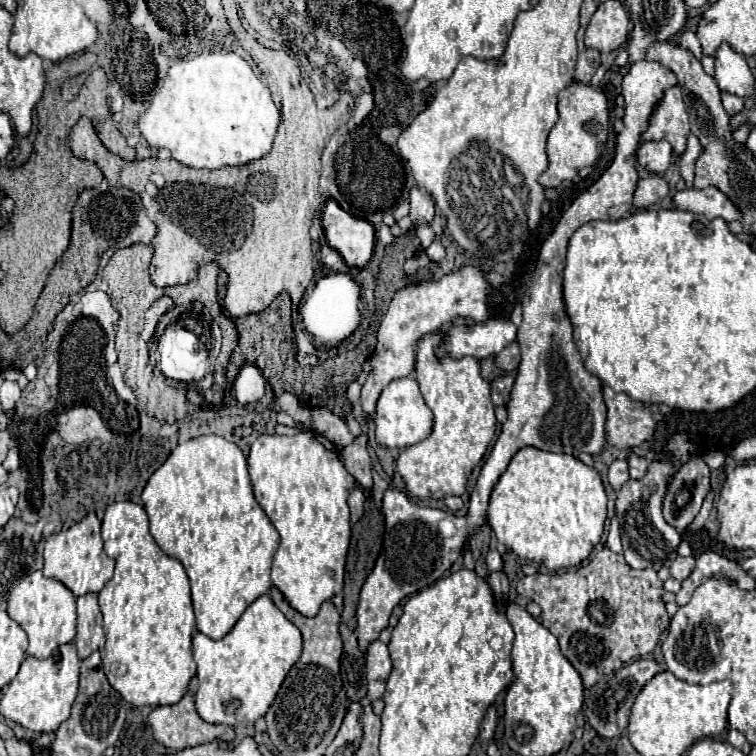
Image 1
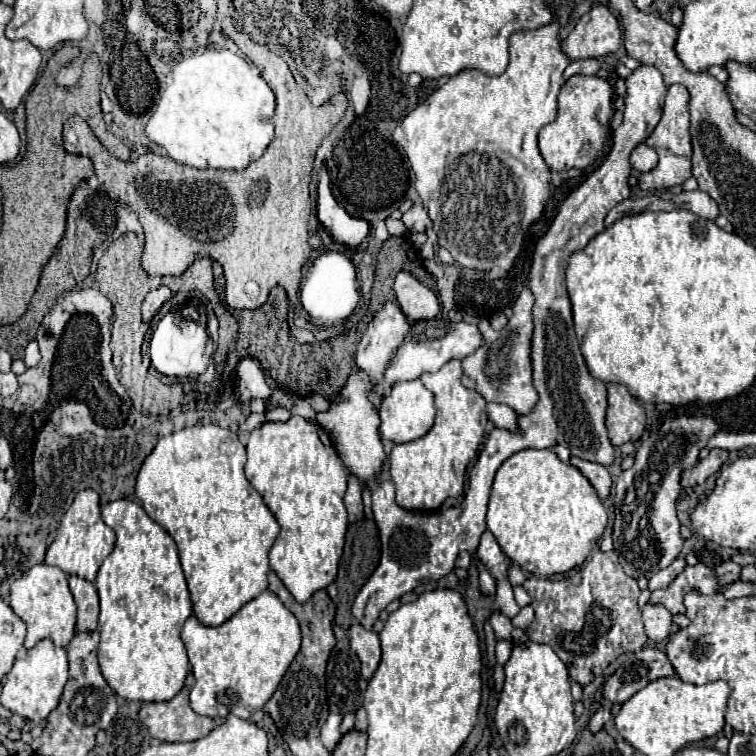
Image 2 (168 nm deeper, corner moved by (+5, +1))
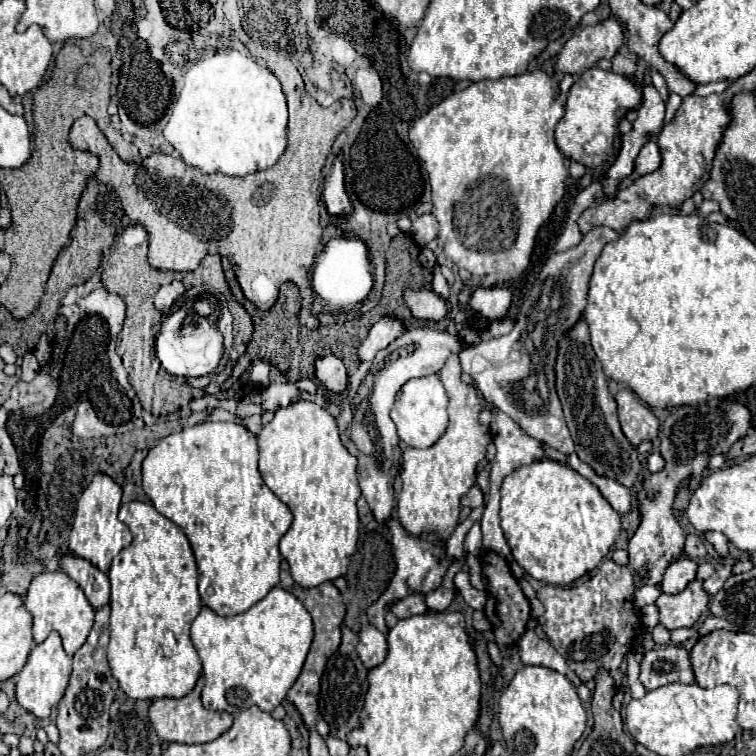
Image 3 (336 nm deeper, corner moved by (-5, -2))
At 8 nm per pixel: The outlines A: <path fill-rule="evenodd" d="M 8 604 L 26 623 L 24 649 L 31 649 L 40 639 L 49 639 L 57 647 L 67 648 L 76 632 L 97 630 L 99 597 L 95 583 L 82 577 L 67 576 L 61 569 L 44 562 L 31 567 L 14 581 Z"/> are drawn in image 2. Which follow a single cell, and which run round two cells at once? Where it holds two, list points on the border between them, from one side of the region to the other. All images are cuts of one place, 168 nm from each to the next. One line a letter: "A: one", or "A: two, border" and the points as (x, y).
A: two, border (68, 576), (67, 583), (76, 607), (76, 631)

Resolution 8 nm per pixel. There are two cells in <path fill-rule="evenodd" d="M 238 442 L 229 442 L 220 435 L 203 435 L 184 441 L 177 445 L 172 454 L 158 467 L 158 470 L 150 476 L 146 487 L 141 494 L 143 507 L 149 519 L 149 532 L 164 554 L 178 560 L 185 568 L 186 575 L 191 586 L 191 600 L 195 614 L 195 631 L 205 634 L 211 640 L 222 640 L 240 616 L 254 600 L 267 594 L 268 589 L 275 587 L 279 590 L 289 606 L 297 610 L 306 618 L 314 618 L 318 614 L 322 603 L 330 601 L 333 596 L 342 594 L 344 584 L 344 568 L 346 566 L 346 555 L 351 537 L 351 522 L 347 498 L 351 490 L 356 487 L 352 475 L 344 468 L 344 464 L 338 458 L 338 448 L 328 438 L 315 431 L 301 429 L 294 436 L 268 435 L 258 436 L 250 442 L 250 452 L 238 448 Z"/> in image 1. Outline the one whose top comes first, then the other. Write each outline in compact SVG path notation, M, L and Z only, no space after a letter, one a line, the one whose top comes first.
M301 429L294 436L258 436L247 450L247 470L253 487L254 498L276 528L280 543L273 558L271 584L279 590L289 606L306 618L314 618L322 603L342 594L344 568L351 537L351 522L347 498L356 487L352 475L338 458L338 448L328 438L315 431Z
M203 435L184 441L177 445L168 459L162 463L162 466L158 467L158 470L155 470L152 476L150 476L141 494L143 507L149 519L150 535L152 535L154 541L156 541L156 544L158 544L164 554L178 560L178 562L182 564L182 567L185 568L191 586L191 600L196 625L195 631L205 634L211 640L222 640L222 638L232 630L232 627L238 622L240 616L244 614L246 608L248 608L254 600L260 598L263 594L267 594L268 589L272 587L271 569L274 555L277 553L280 543L280 536L276 528L274 528L274 525L270 522L270 519L254 498L251 478L249 478L249 471L247 470L247 455L245 450L242 454L242 450L240 450L238 446L240 446L238 442L229 442L220 435Z

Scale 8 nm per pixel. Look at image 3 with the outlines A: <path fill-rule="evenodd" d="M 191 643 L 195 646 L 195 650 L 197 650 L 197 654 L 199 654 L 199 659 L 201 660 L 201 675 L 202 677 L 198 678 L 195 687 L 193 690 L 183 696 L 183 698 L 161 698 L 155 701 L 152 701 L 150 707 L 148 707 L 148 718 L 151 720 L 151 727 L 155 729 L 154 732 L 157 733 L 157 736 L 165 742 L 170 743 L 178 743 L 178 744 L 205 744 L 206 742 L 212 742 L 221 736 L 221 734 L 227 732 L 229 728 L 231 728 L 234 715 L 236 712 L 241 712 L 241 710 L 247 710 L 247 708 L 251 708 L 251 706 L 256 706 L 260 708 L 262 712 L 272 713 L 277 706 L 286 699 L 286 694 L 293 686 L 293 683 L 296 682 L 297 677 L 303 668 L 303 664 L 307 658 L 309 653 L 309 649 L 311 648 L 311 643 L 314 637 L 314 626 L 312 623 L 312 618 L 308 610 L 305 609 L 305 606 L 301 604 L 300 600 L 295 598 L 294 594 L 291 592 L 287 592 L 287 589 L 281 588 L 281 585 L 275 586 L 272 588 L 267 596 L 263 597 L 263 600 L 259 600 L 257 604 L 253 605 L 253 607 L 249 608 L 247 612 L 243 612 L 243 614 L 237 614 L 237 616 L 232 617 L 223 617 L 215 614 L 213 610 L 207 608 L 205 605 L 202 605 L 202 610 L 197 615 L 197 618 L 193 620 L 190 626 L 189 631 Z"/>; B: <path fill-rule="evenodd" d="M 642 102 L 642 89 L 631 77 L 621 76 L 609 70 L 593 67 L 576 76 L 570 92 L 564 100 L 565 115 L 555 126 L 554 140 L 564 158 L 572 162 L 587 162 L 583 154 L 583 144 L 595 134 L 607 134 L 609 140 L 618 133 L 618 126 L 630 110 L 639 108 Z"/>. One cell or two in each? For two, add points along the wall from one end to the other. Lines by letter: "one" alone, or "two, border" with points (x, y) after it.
A: two, border (202, 676), (203, 684), (199, 697), (202, 704), (207, 709), (227, 711), (233, 715)
B: one

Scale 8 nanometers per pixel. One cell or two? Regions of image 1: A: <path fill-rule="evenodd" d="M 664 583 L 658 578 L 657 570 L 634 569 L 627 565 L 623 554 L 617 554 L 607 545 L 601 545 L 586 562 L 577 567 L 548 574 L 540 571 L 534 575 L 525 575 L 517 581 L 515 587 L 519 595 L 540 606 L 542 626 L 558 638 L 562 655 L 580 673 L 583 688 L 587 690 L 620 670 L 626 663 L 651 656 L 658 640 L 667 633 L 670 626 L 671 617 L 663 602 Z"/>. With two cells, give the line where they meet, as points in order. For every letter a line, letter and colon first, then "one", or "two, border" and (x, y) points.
A: one

